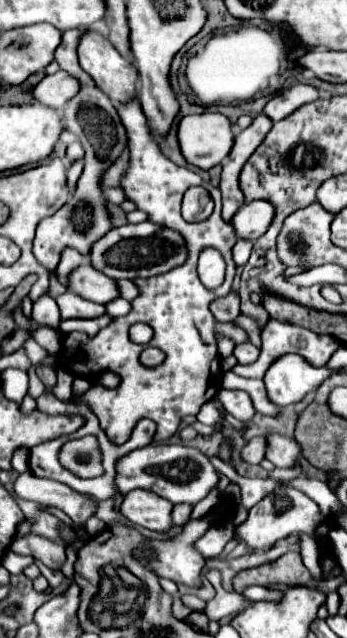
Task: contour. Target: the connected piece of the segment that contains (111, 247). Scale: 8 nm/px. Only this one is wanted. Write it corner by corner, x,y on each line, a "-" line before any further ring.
152,222
142,224
126,224
112,228
108,234
104,234
98,242
90,248
90,264
104,272
110,278
150,278
162,272
172,270
172,266
178,266
184,262
184,240
174,230
164,230
162,226
152,226

